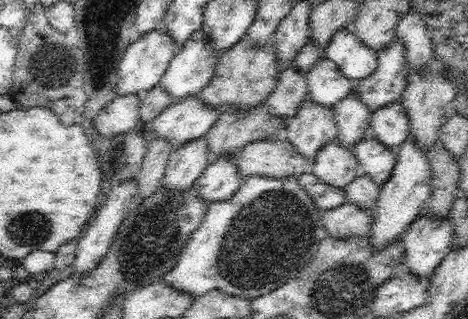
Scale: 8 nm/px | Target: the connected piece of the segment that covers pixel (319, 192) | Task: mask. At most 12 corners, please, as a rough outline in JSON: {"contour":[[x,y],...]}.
{"contour":[[310,171],[297,180],[322,212],[348,201],[344,188],[321,182]]}

